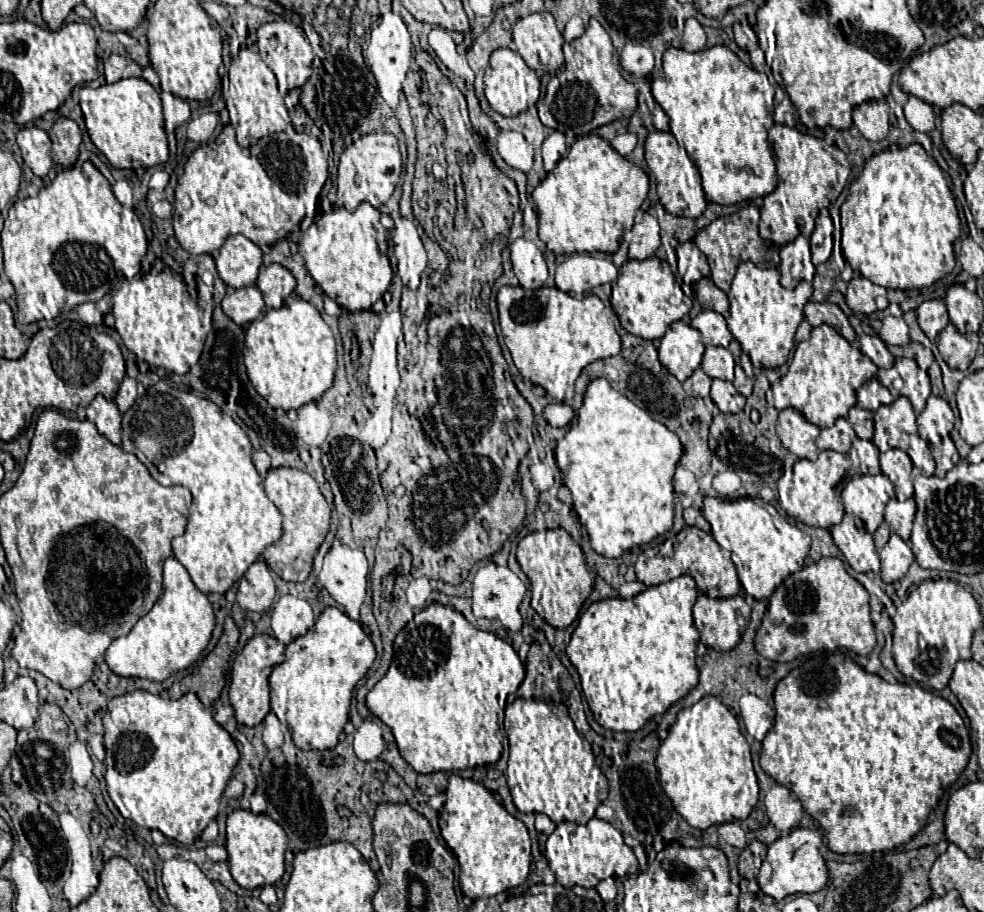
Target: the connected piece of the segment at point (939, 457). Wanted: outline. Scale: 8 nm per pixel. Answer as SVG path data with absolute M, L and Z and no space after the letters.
M930 395L926 409L918 415L918 431L920 437L930 443L930 451L936 462L936 477L944 477L960 461L960 455L950 436L952 427L954 413L950 405L944 399Z

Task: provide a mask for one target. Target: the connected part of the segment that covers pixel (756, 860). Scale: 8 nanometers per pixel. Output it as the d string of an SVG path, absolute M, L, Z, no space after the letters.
M752 841L742 853L740 853L740 875L746 879L756 879L762 865L762 853L764 853L764 844L760 841Z

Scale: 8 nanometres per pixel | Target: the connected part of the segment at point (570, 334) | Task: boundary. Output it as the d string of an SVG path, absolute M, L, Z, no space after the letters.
M500 287L498 313L504 343L516 369L524 379L542 385L546 395L560 403L574 395L574 381L588 363L618 355L622 348L616 330L622 328L618 317L615 315L614 319L614 311L608 311L596 295L576 299L556 287L540 287L536 291Z

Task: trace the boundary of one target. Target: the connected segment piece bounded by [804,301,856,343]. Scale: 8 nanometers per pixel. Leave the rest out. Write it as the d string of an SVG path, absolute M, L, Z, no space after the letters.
M808 301L806 307L804 307L804 315L806 315L806 319L810 321L812 327L818 327L818 325L826 323L826 325L834 327L846 341L850 341L850 343L856 341L856 333L850 327L848 317L840 311L838 305L834 305L834 303L814 303L814 301Z

